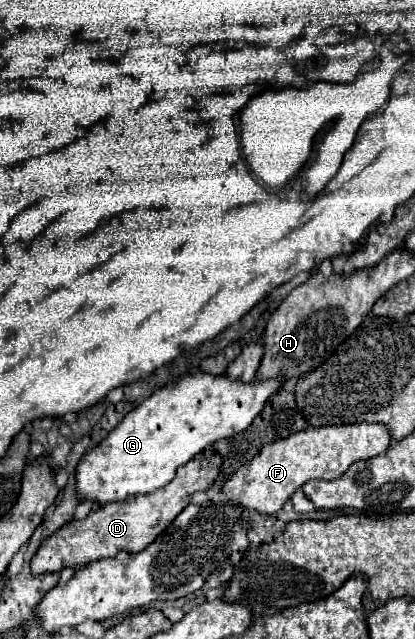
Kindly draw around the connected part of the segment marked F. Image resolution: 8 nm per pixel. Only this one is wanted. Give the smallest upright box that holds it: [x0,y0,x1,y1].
[222,424,392,514]

